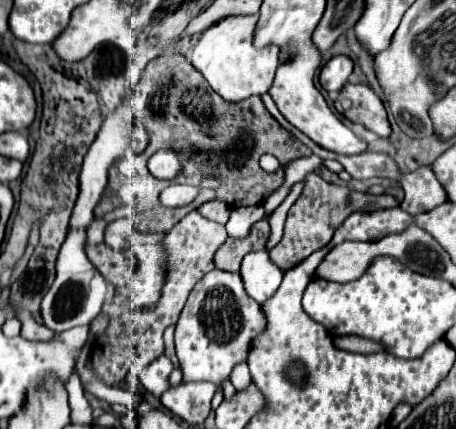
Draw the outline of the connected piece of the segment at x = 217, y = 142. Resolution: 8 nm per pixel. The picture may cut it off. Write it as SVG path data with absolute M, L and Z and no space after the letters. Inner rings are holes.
M175 51L155 57L145 67L137 91L139 103L135 105L135 117L145 123L151 143L143 153L127 155L123 161L141 167L141 187L135 193L135 213L131 217L141 233L167 233L189 211L211 199L225 201L229 207L259 205L283 183L283 165L287 165L291 159L311 155L307 145L303 145L295 135L291 135L273 119L261 97L249 97L241 103L227 103L209 87L205 77L193 69L191 61L183 53ZM163 147L173 147L181 155L183 171L175 181L159 181L145 169L147 159ZM263 153L271 153L279 159L281 167L275 173L267 173L259 167L259 157ZM203 175L219 177L221 187L199 189L199 195L193 199L193 203L185 207L173 209L159 203L159 195L165 189L165 183L193 183L199 187Z

